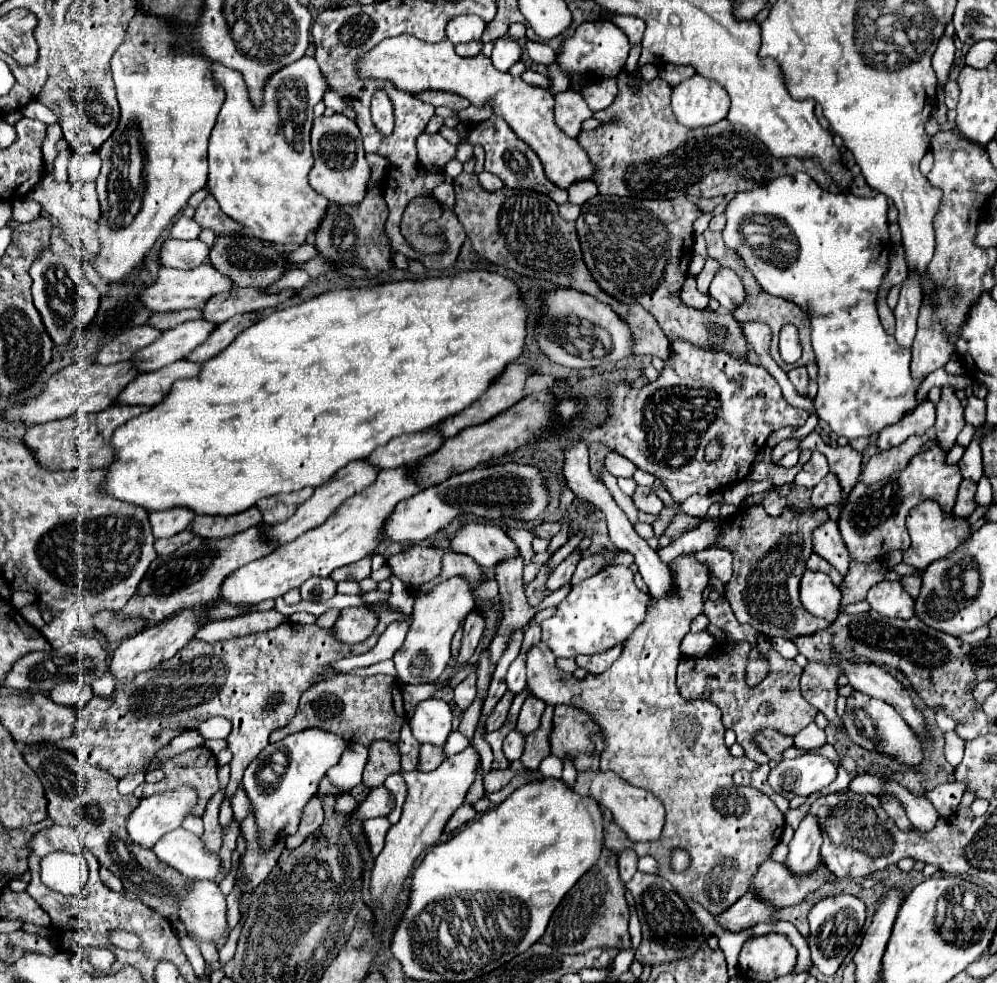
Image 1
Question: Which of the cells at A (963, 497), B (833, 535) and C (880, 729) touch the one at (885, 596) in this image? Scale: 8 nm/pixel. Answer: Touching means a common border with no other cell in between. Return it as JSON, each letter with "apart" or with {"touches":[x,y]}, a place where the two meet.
{"A":"apart","B":"apart","C":"apart"}

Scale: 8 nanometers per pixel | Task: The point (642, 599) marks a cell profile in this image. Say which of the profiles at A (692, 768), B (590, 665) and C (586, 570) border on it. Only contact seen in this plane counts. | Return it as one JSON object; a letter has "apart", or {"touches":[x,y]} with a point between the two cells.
{"A":{"touches":[639,622]},"B":{"touches":[598,653]},"C":{"touches":[589,576]}}

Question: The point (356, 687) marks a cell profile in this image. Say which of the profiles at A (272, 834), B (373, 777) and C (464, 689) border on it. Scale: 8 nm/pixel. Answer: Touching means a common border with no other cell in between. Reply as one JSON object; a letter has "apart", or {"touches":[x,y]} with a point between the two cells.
{"A":{"touches":[316,728]},"B":{"touches":[384,740]},"C":"apart"}

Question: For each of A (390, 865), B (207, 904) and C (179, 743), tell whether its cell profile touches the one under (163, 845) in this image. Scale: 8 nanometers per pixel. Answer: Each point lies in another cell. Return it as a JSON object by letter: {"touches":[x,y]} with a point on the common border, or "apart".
{"A":"apart","B":{"touches":[204,879]},"C":"apart"}

